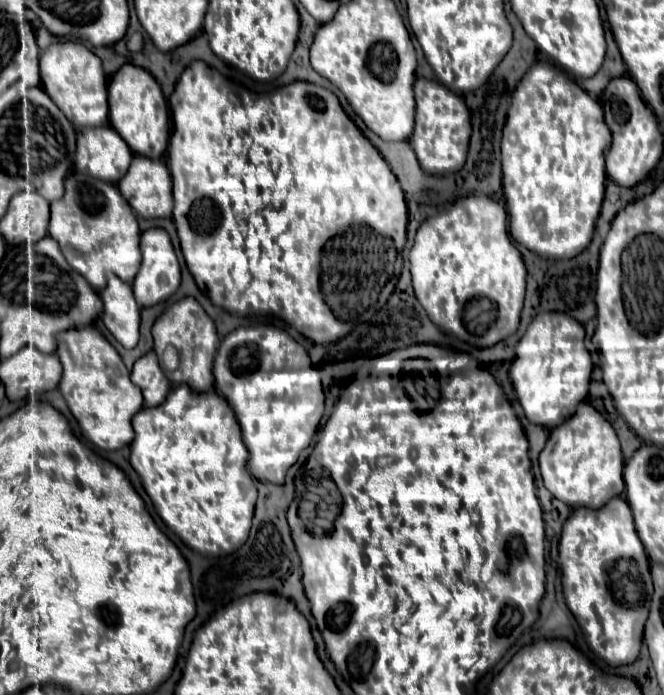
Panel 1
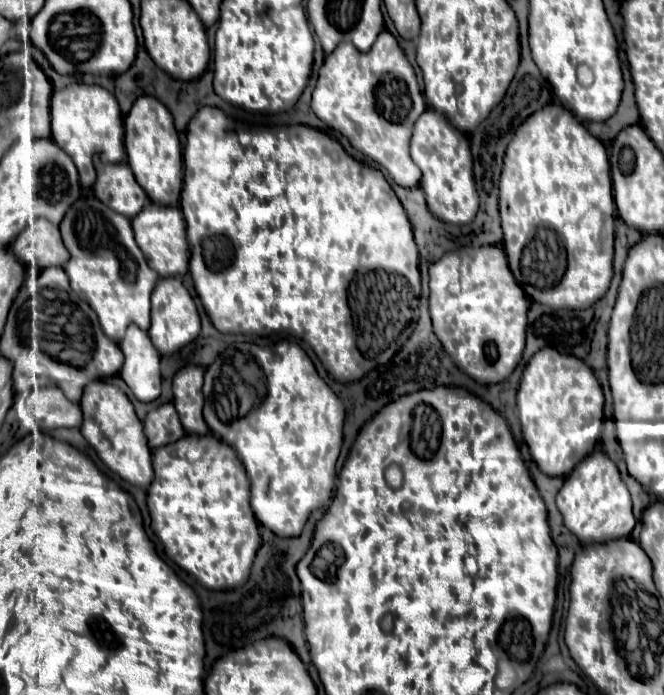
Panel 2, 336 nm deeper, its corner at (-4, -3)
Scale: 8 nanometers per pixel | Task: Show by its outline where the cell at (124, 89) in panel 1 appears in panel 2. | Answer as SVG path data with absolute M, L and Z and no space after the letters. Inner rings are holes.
M141 95L125 117L125 151L135 179L157 205L177 205L183 187L183 153L169 109L155 97Z

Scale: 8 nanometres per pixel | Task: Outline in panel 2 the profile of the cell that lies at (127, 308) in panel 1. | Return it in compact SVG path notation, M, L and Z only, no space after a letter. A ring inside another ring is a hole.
M129 325L125 337L119 343L125 363L121 367L121 377L139 401L153 401L161 393L161 371L159 353L153 349L147 331Z

